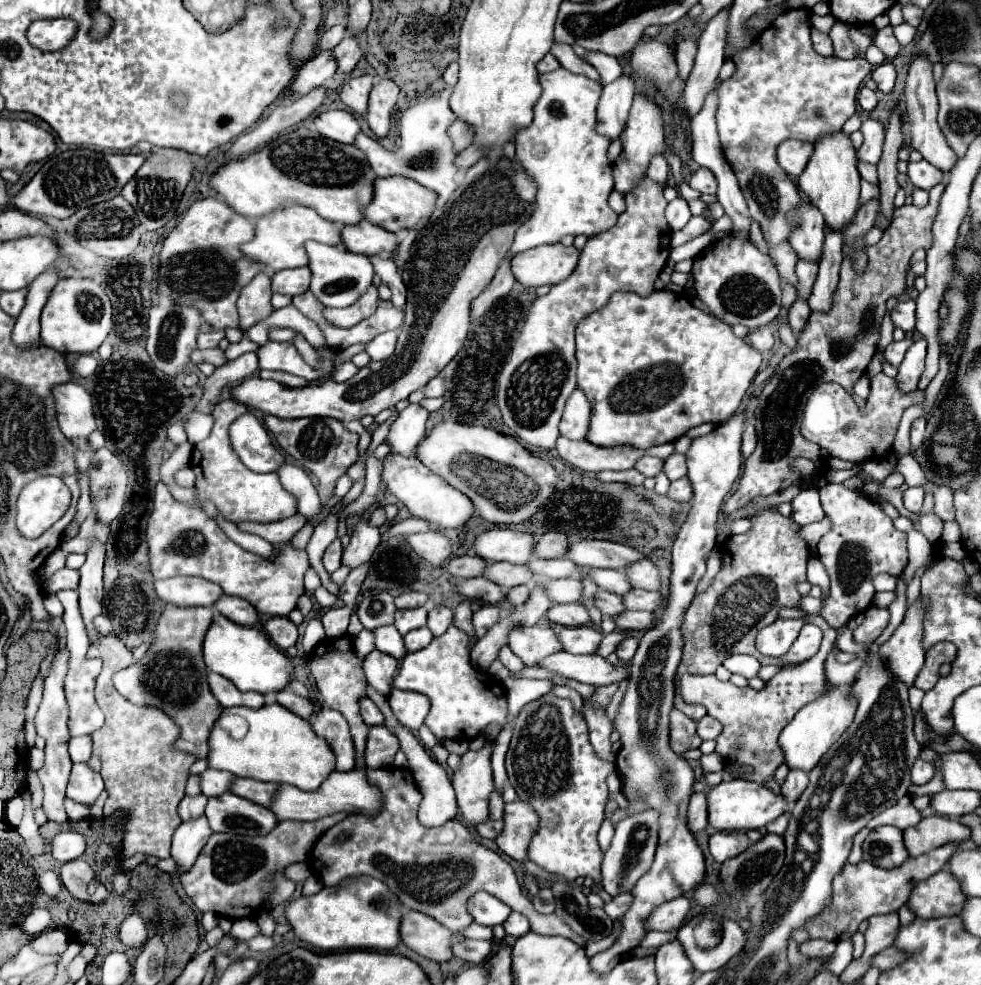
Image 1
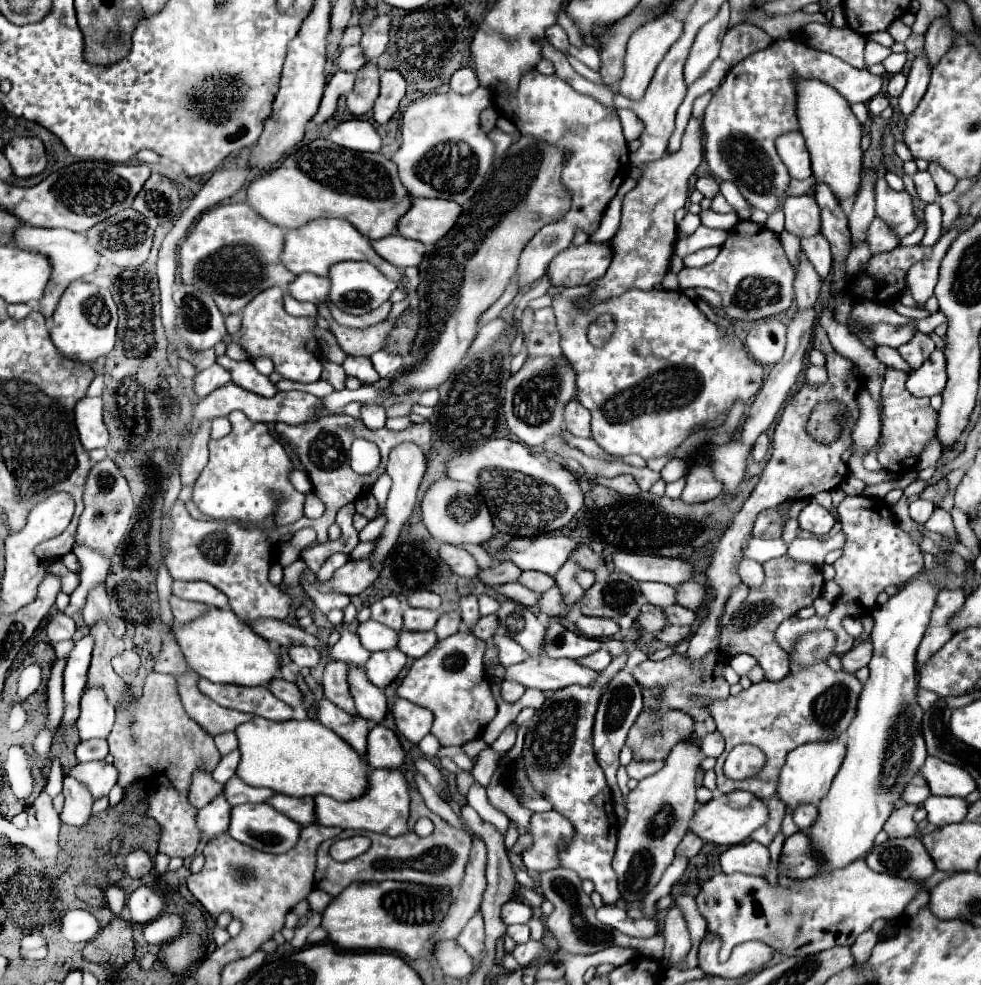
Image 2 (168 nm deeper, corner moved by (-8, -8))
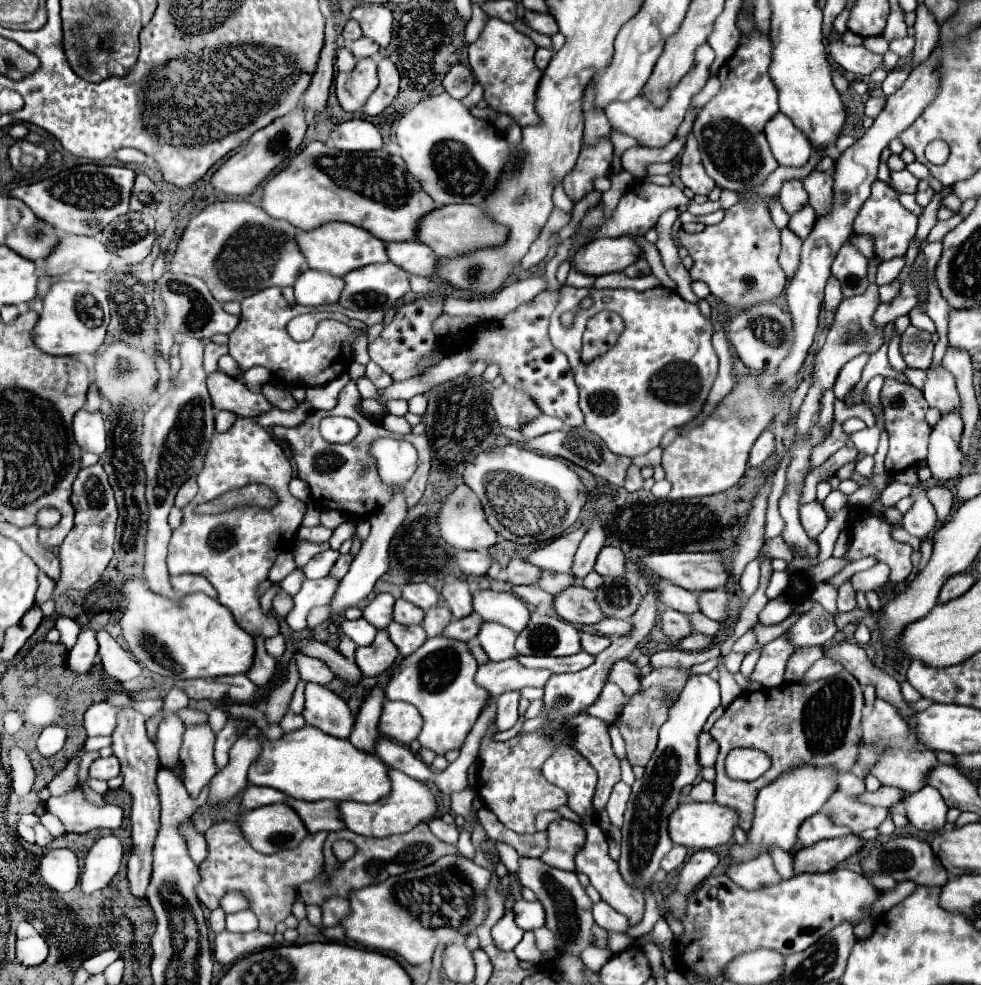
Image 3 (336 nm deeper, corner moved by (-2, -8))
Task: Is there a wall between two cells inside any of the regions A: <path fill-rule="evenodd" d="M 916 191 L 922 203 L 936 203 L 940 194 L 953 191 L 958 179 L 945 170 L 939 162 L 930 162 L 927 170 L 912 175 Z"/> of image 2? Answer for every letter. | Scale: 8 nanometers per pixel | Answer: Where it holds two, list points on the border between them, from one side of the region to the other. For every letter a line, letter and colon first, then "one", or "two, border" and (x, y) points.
A: two, border (925, 170), (929, 173), (939, 194)

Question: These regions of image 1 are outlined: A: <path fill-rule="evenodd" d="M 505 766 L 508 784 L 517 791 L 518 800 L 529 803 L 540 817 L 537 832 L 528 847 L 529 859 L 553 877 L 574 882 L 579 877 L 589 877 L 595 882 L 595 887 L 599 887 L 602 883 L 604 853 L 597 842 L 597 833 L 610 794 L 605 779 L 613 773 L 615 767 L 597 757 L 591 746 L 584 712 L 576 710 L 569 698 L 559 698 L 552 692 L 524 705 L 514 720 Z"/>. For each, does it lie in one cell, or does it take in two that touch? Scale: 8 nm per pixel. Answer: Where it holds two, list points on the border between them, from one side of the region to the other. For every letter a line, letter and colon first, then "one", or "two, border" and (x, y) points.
A: one

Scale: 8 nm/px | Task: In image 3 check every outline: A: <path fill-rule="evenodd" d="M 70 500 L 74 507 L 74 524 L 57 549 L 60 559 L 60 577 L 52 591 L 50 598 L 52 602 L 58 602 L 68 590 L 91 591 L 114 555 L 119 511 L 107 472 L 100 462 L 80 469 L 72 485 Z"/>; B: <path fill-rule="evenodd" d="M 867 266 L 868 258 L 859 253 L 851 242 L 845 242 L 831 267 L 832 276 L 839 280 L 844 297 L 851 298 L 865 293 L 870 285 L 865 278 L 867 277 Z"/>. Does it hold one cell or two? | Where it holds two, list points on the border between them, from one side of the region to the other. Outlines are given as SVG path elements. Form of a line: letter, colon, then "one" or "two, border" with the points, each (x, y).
A: one
B: one

